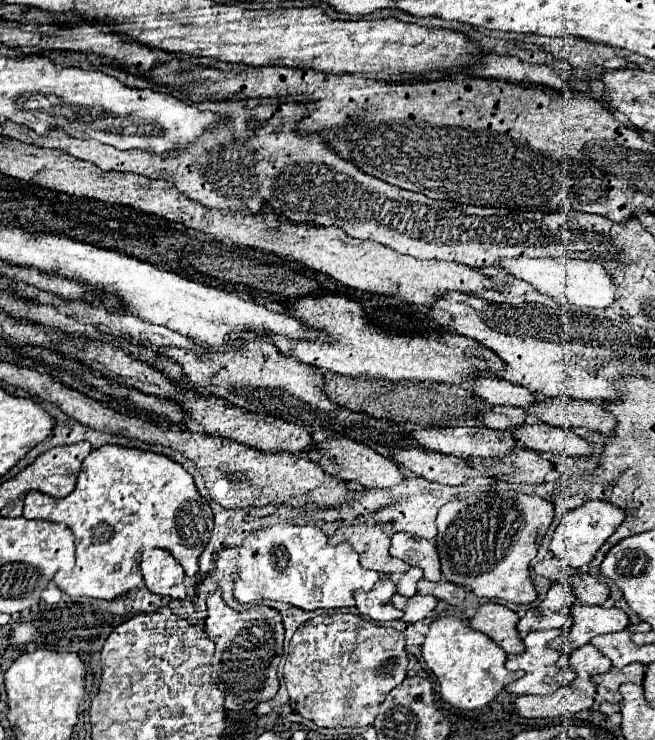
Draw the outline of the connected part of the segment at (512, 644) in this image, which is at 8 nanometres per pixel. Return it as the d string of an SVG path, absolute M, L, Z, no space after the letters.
M482 604L476 612L476 616L470 620L470 626L486 636L490 636L498 646L502 646L508 654L522 654L524 644L522 638L518 636L516 624L518 624L518 614L502 604Z

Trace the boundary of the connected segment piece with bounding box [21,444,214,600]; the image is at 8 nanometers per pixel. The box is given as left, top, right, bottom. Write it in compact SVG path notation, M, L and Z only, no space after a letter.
M104 444L96 450L92 450L90 456L84 458L82 462L82 470L80 470L80 476L78 476L78 484L76 484L76 490L64 498L52 498L52 496L46 496L44 492L28 492L26 494L26 500L24 500L23 513L26 520L52 520L52 522L62 522L66 524L74 536L76 536L76 566L72 568L70 574L56 574L54 576L54 582L58 584L58 588L70 596L92 596L92 598L102 598L102 600L114 600L116 596L132 590L134 586L138 586L142 582L142 574L140 574L140 554L142 550L146 548L164 548L168 552L172 552L172 556L184 566L184 572L188 576L196 576L198 574L198 556L200 552L206 548L210 536L212 536L212 508L210 504L204 500L202 504L202 498L200 498L200 492L196 490L194 486L194 480L192 476L182 468L182 464L170 460L168 456L164 454L156 454L156 452L146 452L146 450L138 450L138 448L124 448L124 446L114 446L114 444Z

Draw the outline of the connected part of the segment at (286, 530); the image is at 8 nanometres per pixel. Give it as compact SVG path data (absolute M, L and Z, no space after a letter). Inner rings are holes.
M286 522L254 530L240 546L236 568L234 598L240 604L278 600L302 610L342 608L354 606L356 590L370 590L370 586L378 582L378 572L362 568L350 544L330 546L322 528Z

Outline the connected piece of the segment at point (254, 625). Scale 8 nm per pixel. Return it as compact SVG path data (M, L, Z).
M216 590L208 598L208 618L206 618L208 638L216 644L212 658L212 678L222 690L226 700L226 710L250 712L262 700L272 700L278 692L278 662L282 656L284 626L282 616L268 606L254 606L246 612L234 612L228 608Z

